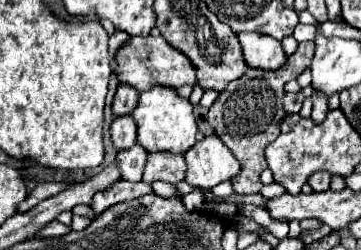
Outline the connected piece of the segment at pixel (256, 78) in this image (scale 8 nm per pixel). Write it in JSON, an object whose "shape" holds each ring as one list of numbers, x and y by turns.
{"shape":[[313,41,299,43,297,51,287,57,285,67,281,67,281,71,257,71,249,67,247,73,241,79,229,83,229,87,223,93,219,93,219,97,211,105,209,123,215,129,215,135,223,139,223,143,231,149,235,159,241,163,241,171,237,173,237,177,231,179,235,193,251,195,261,191,263,183,259,175,267,167,263,151,279,135,279,123,287,115,281,103,281,97,285,93,283,85,309,67,309,63,313,61,313,51,315,51]]}

